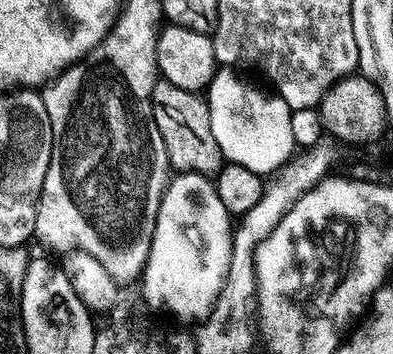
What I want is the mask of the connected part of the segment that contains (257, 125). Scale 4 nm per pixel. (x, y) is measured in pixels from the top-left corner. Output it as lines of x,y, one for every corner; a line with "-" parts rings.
221,67
208,83
206,99
210,110
210,130
214,130
214,142
218,144
221,157
229,164
244,166
246,170
254,170
254,174
268,178
278,171
285,162
291,160
297,151
297,145
291,130
291,116
293,110
286,106
280,96
259,92
252,84
239,80
235,71
229,67

